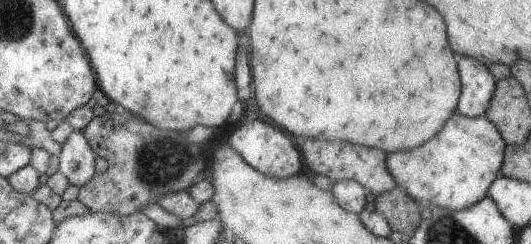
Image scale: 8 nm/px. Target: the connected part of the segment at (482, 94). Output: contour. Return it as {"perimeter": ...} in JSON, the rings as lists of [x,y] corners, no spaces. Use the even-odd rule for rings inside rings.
{"perimeter":[[[461,54],[457,57],[462,83],[456,111],[467,117],[485,115],[493,97],[497,81],[488,66],[477,59]]]}

